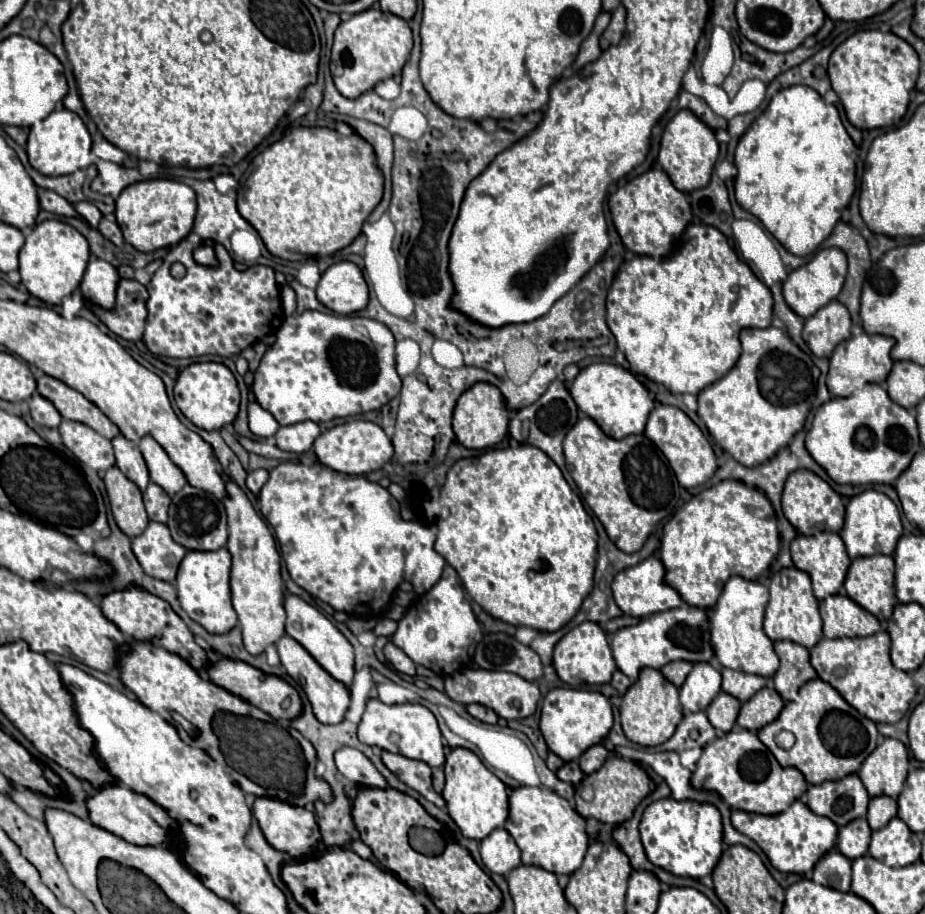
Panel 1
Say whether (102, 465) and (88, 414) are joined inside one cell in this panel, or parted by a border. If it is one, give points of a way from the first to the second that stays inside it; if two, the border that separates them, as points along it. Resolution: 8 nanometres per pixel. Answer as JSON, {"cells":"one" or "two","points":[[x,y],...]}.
{"cells":"two","points":[[63,419],[84,423],[84,425],[88,425],[88,427],[94,429],[102,437],[111,440]]}

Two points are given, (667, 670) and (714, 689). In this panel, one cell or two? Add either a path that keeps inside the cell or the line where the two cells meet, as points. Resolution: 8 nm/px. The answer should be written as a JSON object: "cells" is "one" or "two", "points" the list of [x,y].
{"cells":"two","points":[[679,690],[685,683],[686,677],[688,677],[688,675],[690,674],[690,671],[692,670],[693,666]]}

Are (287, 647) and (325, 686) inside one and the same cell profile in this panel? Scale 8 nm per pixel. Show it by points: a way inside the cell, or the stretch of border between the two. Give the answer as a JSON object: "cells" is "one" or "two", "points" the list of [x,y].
{"cells":"one","points":[[309,663]]}

